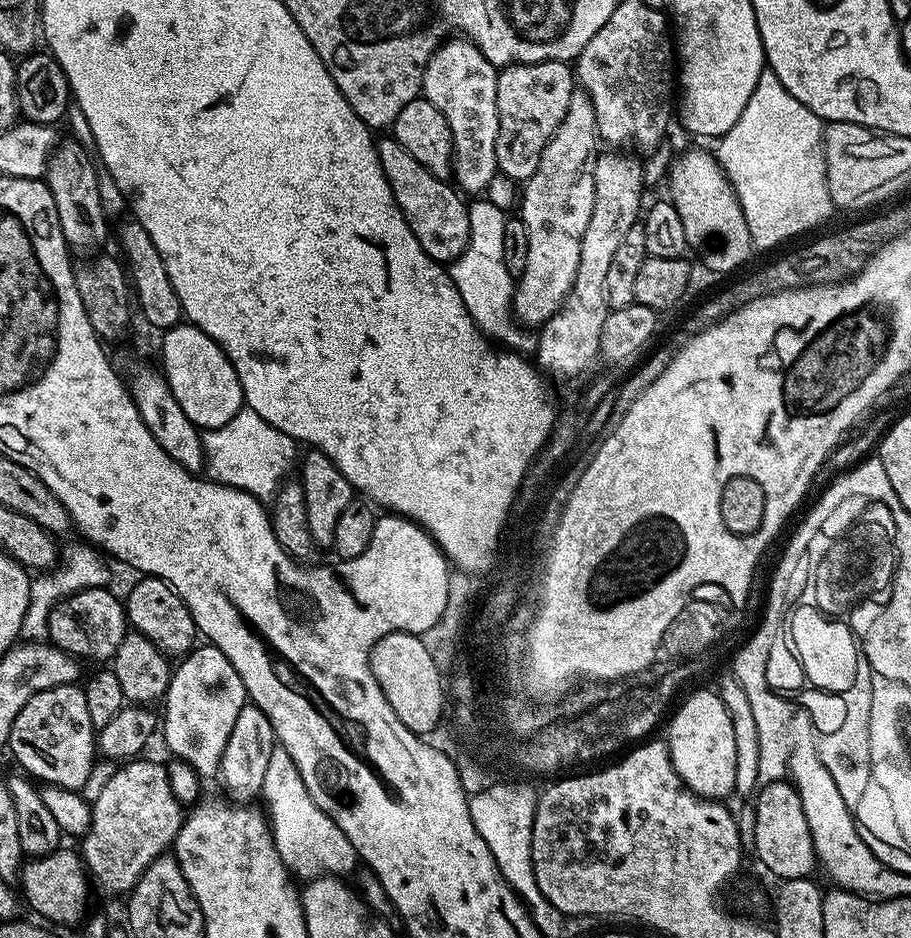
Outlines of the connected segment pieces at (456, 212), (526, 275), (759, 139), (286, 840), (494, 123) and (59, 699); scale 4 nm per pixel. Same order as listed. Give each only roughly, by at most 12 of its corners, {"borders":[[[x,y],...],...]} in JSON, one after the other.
{"borders":[[[395,136],[378,162],[418,246],[457,260],[470,242],[465,197]],[[594,108],[566,118],[523,181],[530,250],[512,310],[543,326],[574,286],[594,211]],[[770,70],[714,155],[757,249],[831,212],[824,124]],[[277,746],[260,796],[293,877],[357,871],[350,838]],[[445,39],[422,96],[450,126],[454,180],[483,193],[498,174],[497,65]],[[83,687],[34,694],[8,748],[29,777],[81,790],[98,761]]]}

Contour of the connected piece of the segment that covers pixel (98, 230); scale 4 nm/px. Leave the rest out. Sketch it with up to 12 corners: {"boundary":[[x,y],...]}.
{"boundary":[[75,138],[48,159],[46,183],[69,249],[108,240],[97,161]]}

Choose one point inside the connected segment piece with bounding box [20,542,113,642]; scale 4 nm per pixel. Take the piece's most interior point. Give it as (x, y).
(81, 566)

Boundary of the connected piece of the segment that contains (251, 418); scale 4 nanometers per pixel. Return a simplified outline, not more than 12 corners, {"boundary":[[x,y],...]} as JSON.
{"boundary":[[242,407],[201,431],[207,479],[271,501],[297,441]]}

